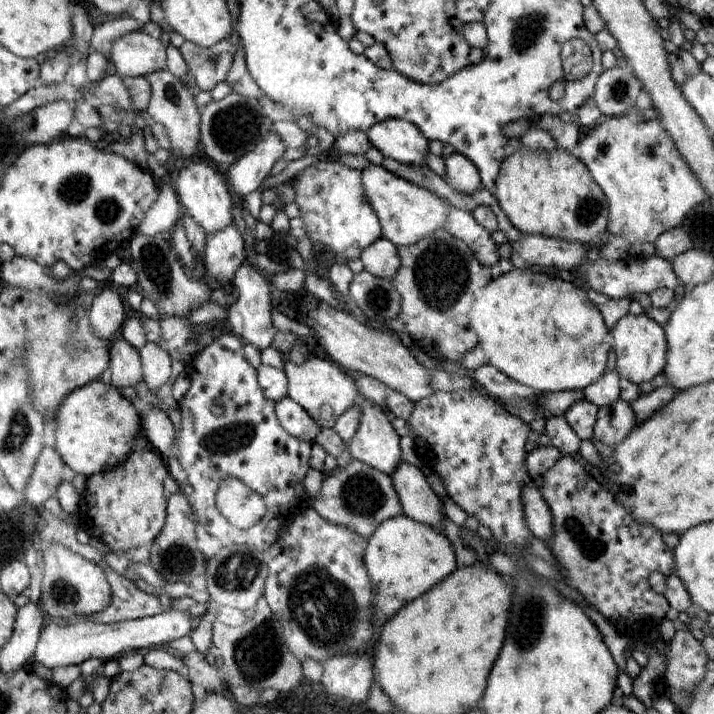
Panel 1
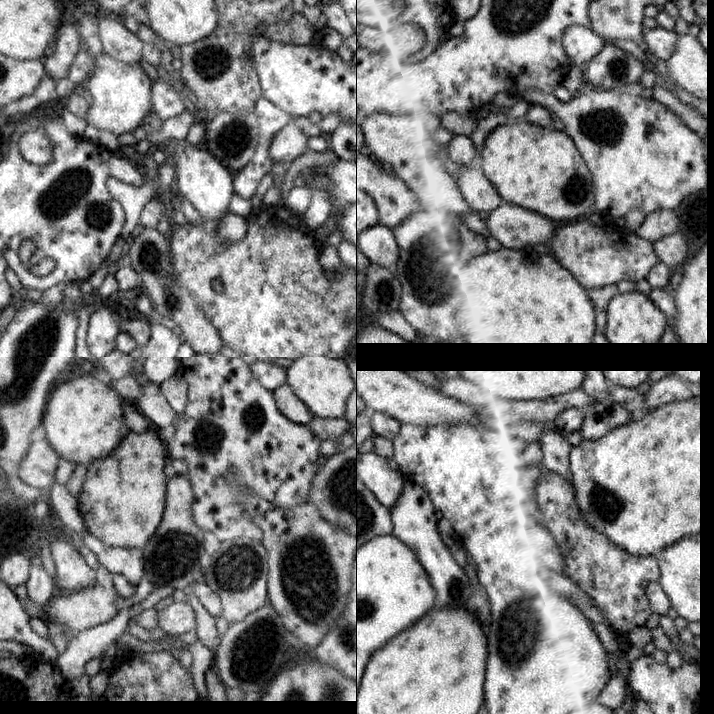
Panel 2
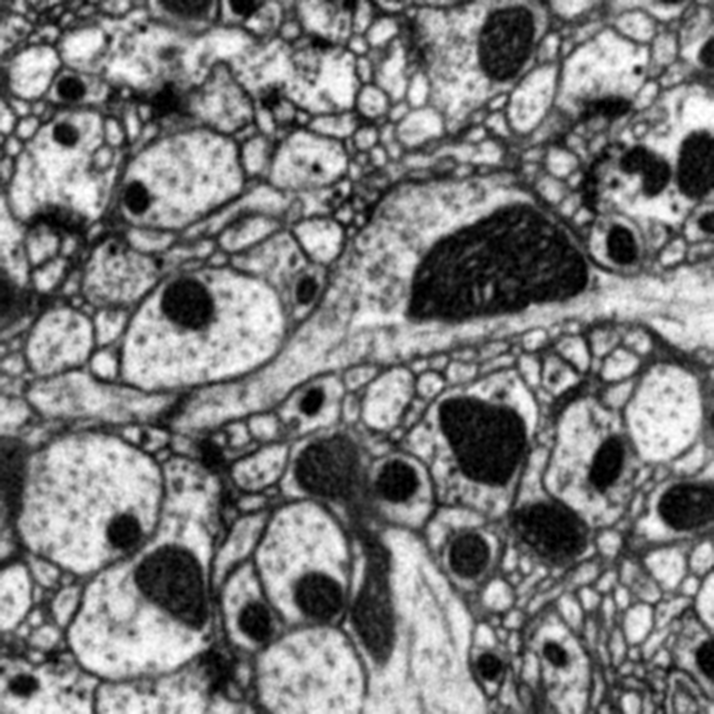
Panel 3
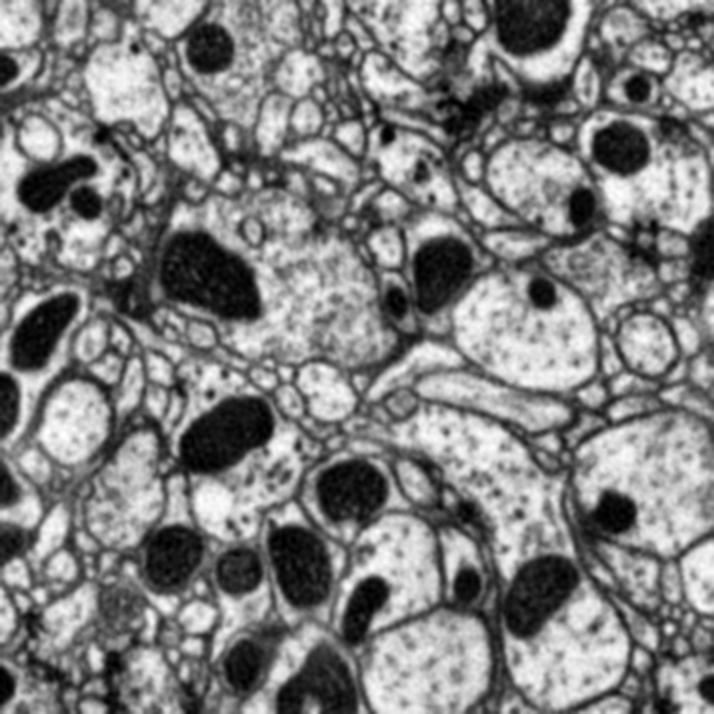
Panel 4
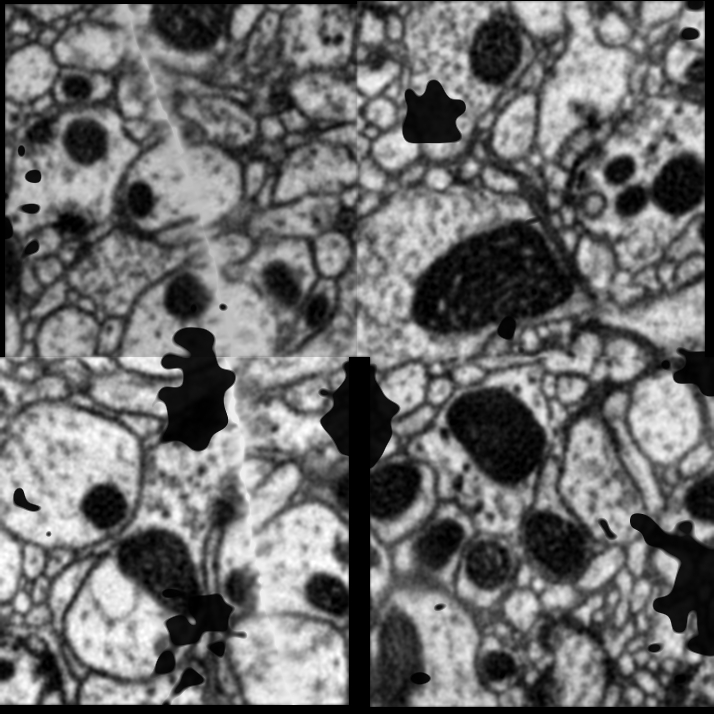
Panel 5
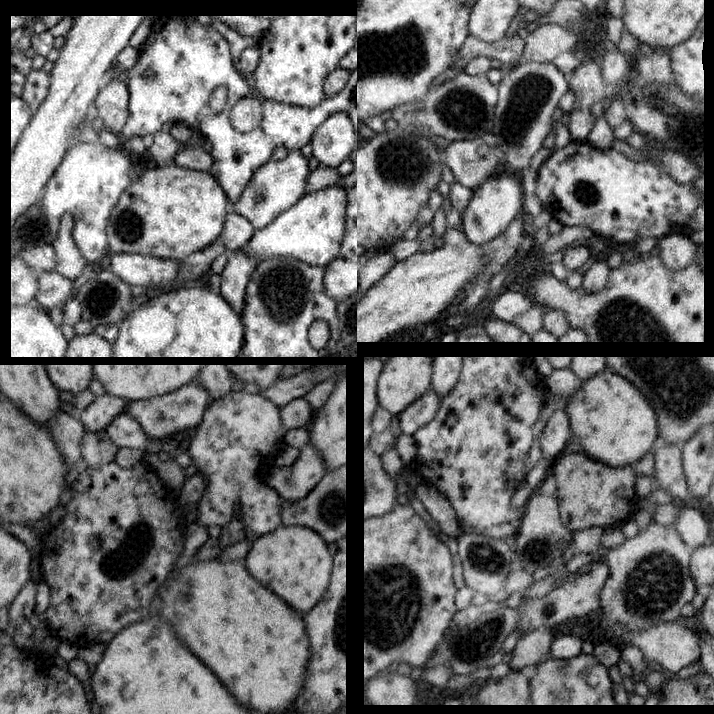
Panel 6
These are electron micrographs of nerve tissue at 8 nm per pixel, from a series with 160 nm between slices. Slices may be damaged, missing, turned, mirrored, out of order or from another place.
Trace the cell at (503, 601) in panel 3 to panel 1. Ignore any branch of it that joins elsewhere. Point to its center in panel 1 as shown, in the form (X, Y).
(65, 646)

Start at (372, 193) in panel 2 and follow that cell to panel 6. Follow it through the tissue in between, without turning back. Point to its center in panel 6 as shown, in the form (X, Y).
(311, 231)

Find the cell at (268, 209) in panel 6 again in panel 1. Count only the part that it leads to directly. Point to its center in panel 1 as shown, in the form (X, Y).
(461, 174)

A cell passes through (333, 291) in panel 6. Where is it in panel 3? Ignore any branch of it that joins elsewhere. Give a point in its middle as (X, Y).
(322, 240)

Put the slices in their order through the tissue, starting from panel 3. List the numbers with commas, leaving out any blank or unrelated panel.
3, 5, 4, 2, 1, 6

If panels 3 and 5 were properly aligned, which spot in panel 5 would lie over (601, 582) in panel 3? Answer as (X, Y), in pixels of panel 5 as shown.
(615, 581)

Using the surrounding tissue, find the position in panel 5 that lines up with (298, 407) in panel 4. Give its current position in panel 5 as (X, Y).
(429, 406)

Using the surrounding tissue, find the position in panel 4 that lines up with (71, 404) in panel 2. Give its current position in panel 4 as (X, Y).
(71, 410)

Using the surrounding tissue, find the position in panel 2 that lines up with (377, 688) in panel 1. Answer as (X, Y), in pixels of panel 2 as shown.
(365, 709)

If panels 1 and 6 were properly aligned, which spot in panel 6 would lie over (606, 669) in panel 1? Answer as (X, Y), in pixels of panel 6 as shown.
(96, 676)

